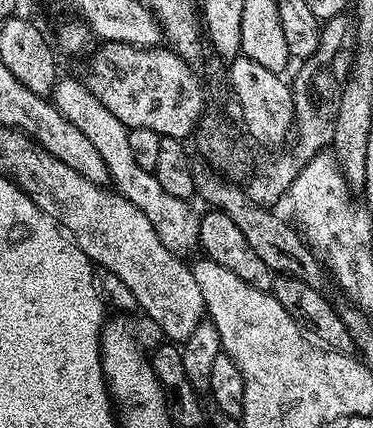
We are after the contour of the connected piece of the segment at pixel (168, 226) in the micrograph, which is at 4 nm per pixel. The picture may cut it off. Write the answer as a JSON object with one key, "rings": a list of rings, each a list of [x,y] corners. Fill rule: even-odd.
{"rings":[[[60,79],[55,80],[51,102],[56,104],[56,108],[62,113],[62,117],[66,117],[73,123],[78,130],[89,139],[94,145],[94,149],[98,149],[98,154],[106,161],[111,178],[116,179],[115,190],[133,203],[144,215],[149,219],[150,225],[154,227],[154,232],[161,238],[166,249],[175,252],[181,257],[188,257],[192,250],[200,247],[200,215],[191,206],[193,205],[187,199],[179,199],[173,194],[162,189],[162,184],[158,181],[158,177],[151,171],[142,169],[142,165],[138,165],[138,161],[134,161],[134,153],[130,149],[130,137],[128,136],[129,128],[122,125],[122,121],[118,121],[118,117],[114,117],[114,113],[110,113],[110,109],[106,109],[106,105],[102,105],[96,97],[94,97],[87,84],[76,79]]]}

